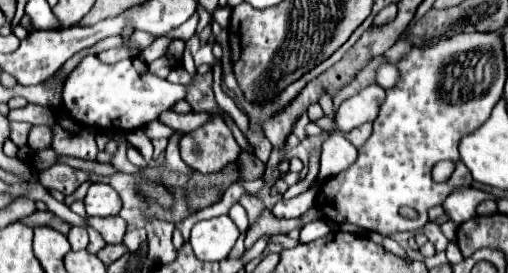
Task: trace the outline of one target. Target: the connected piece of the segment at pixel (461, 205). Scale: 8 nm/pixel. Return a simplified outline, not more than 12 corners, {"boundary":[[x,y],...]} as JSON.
{"boundary":[[476,188],[452,192],[442,208],[454,224],[476,216],[476,206],[492,198]]}

